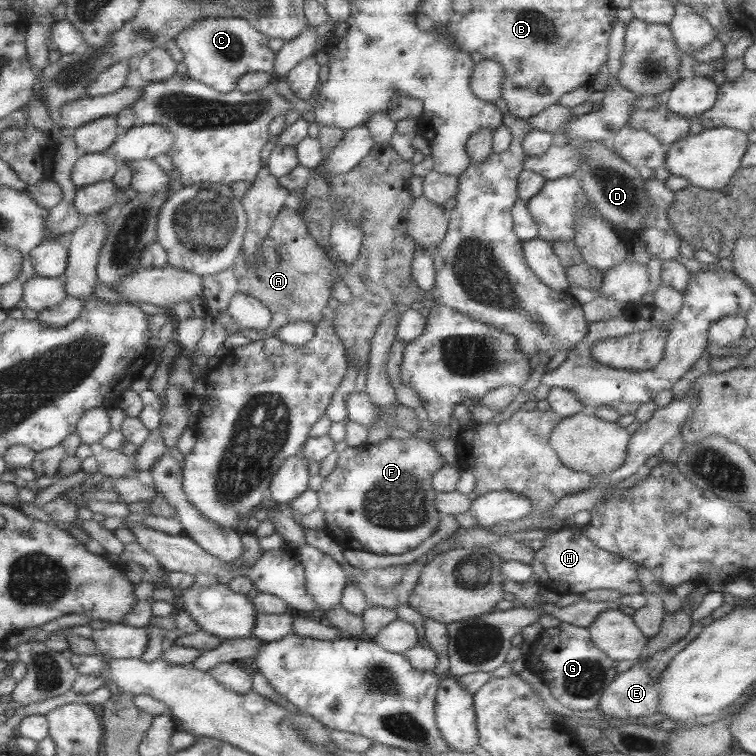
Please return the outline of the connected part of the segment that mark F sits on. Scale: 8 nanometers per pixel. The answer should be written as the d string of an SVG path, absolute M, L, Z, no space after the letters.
M427 435L423 439L420 436L403 439L387 437L375 445L345 447L338 453L335 467L323 477L319 490L315 492L317 508L324 519L323 528L333 538L337 550L354 546L358 551L371 554L398 555L413 550L433 534L440 515L433 504L436 492L431 486L431 475L444 464L441 454L427 442Z

